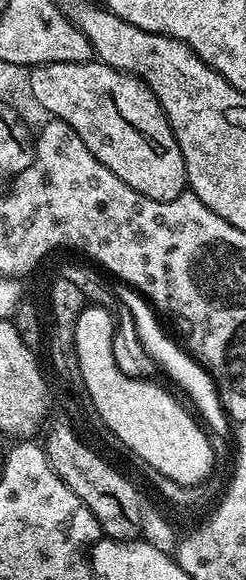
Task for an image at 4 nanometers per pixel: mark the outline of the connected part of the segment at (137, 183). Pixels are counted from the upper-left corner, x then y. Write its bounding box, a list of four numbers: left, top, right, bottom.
[29,60,188,202]

